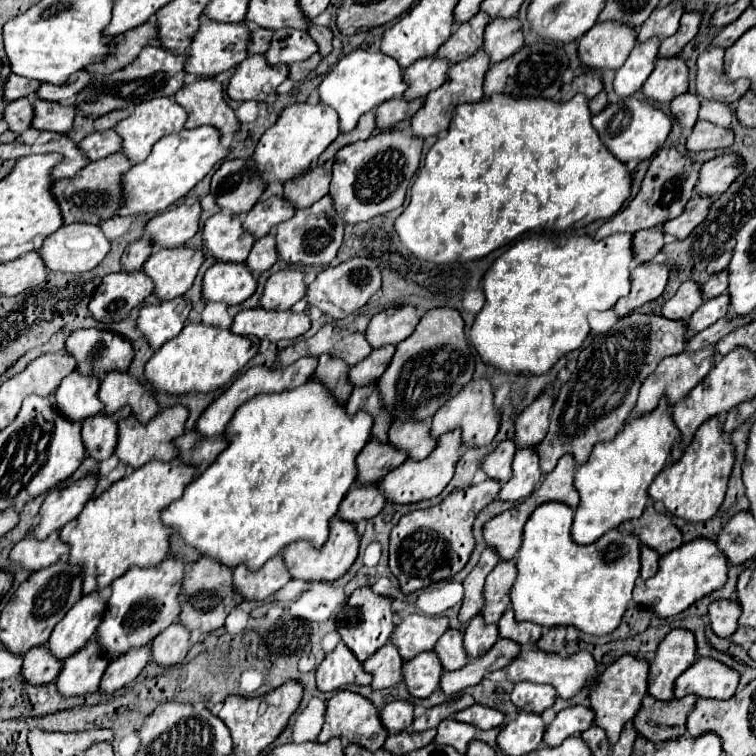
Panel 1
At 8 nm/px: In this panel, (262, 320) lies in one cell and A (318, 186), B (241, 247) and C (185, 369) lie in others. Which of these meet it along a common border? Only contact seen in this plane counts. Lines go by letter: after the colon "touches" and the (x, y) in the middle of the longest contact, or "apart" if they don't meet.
A: apart
B: apart
C: touches (242, 335)

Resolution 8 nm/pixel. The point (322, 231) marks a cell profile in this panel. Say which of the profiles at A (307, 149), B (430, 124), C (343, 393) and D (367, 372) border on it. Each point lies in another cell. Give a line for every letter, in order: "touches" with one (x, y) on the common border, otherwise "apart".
A: apart
B: apart
C: apart
D: apart

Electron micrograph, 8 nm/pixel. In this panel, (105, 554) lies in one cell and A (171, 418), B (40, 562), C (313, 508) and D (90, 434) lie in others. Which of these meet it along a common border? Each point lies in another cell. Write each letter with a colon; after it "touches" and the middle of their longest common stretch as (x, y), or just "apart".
A: touches (152, 461)
B: touches (63, 543)
C: touches (171, 502)
D: apart

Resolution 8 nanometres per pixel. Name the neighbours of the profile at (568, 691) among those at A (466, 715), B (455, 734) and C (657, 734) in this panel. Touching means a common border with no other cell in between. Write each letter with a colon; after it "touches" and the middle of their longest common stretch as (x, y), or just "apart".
A: apart
B: apart
C: apart

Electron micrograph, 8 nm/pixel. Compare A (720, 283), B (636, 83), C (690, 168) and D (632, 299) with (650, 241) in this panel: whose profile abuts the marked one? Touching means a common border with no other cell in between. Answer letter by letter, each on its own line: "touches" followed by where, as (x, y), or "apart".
A: apart
B: apart
C: touches (646, 228)
D: touches (644, 262)

